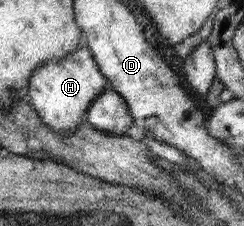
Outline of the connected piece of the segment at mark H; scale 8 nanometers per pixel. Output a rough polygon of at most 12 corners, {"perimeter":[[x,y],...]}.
{"perimeter":[[82,45],[30,76],[28,102],[44,125],[79,129],[108,87]]}

